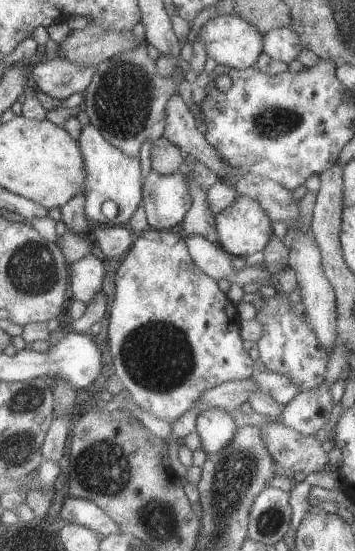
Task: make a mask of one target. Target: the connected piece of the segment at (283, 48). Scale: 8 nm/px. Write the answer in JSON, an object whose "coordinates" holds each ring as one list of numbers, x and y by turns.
{"coordinates":[[275,28,262,35,262,51,271,59,288,64,303,49,299,36,291,28]]}

